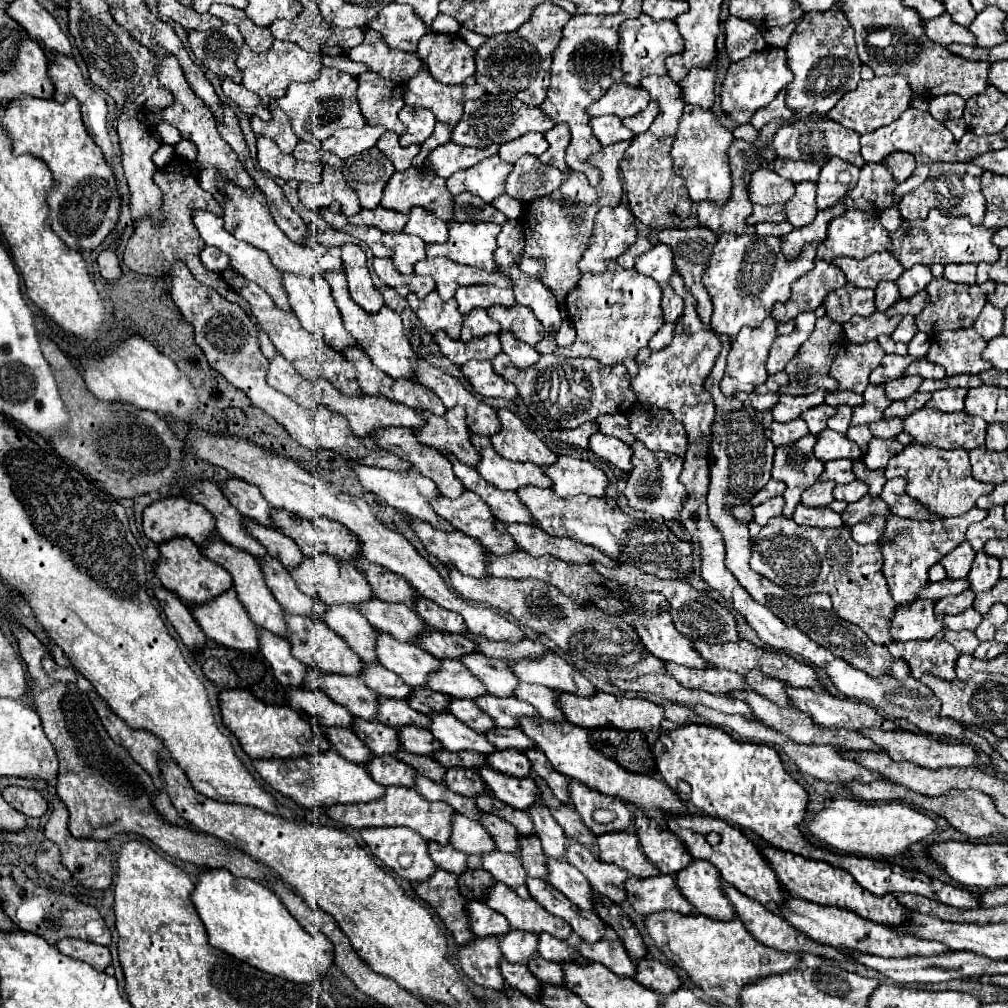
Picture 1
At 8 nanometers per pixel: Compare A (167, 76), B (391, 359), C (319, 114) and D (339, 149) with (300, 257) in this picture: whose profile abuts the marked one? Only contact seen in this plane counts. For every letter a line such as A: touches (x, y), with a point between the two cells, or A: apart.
A: touches (227, 181)
B: touches (333, 271)
C: apart
D: apart

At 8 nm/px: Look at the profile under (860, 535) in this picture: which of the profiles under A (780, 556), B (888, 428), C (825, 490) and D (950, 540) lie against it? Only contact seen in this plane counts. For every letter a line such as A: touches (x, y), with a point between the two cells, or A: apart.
A: touches (860, 542)
B: apart
C: apart
D: touches (874, 514)

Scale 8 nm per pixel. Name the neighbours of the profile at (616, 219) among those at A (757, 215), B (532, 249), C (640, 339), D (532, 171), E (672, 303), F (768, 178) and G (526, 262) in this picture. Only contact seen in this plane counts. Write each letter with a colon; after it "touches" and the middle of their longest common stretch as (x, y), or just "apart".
A: apart
B: touches (591, 234)
C: touches (598, 273)
D: apart
E: apart
F: apart
G: apart

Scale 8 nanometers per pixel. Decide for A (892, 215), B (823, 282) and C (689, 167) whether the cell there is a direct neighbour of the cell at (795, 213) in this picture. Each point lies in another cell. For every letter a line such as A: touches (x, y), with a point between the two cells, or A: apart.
A: apart
B: apart
C: apart

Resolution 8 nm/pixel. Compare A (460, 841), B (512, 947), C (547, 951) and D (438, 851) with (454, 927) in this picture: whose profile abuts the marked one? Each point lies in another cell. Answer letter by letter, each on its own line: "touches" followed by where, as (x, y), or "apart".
A: apart
B: apart
C: apart
D: touches (448, 871)

